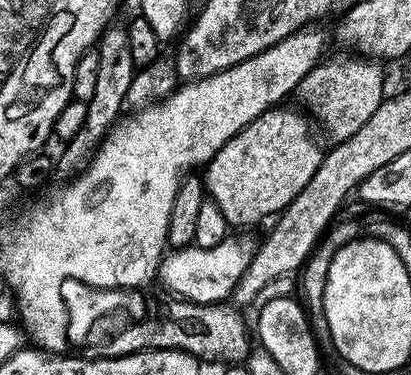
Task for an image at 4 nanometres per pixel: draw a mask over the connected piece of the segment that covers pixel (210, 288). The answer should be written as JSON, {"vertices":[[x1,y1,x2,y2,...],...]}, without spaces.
{"vertices":[[240,233,237,237,229,237,222,245,198,247,195,245,181,247,180,250,169,250,160,260,158,272,159,282,164,282,164,291,176,296,177,299,188,299,192,303,222,303,231,296,232,290,242,281,242,273,250,269,250,261,256,256,257,240,252,240,248,233]]}

